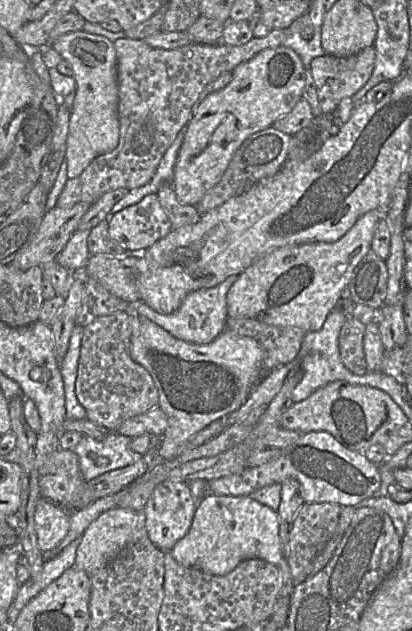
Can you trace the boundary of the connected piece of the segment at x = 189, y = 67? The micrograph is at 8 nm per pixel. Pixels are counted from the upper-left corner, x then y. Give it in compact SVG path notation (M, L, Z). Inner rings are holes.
M274 29L266 36L253 37L240 46L191 43L171 50L154 48L139 39L115 41L119 143L111 152L96 157L78 177L67 180L57 206L71 208L79 202L92 205L106 192L118 189L129 191L148 184L178 132L188 123L191 108L204 87L259 52L282 45L285 37L285 29Z

